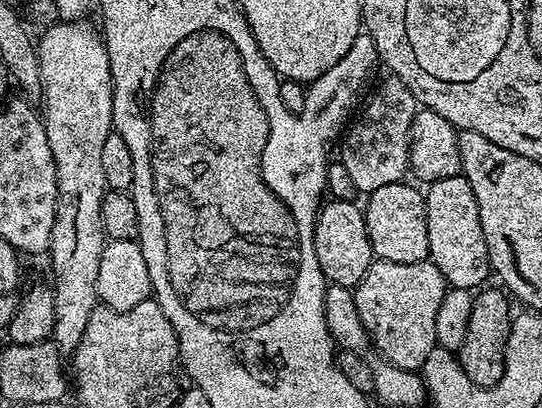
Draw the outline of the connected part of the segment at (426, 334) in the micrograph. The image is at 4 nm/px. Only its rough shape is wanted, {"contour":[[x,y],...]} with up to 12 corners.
{"contour":[[376,260],[353,287],[373,349],[421,371],[446,281]]}

